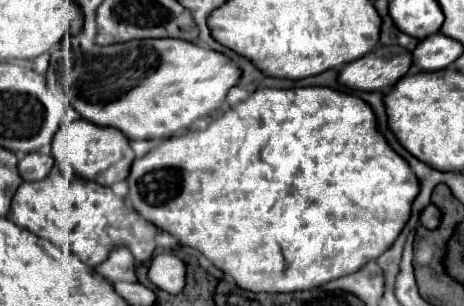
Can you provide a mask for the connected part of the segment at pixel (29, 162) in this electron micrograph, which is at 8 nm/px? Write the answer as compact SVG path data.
M28 153L24 159L18 163L18 171L24 181L40 181L46 179L48 173L54 167L54 157L52 155L42 155L42 153Z

